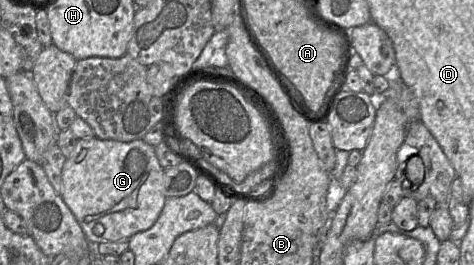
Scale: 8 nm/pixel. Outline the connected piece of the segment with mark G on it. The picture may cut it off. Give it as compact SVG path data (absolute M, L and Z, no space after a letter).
M97 137L78 139L62 168L61 197L93 246L108 241L129 240L134 234L151 228L164 207L167 198L164 168L157 159L154 146L143 139L129 142Z

